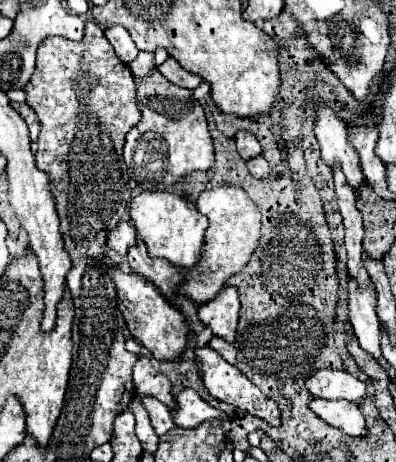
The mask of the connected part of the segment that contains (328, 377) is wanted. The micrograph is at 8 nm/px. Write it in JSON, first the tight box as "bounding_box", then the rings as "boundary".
{"bounding_box":[306,369,366,403],"boundary":[[[320,369],[306,381],[312,397],[322,397],[330,401],[346,399],[350,403],[362,403],[366,399],[366,385],[346,371]]]}

